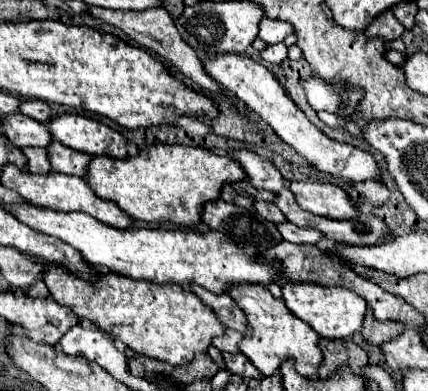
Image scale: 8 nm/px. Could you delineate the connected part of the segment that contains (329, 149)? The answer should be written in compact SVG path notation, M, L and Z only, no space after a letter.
M206 54L204 56L204 68L208 74L232 96L236 96L240 102L246 104L248 110L258 114L272 130L290 144L304 160L308 160L312 166L316 166L322 172L328 172L332 176L346 178L350 182L366 182L366 180L380 180L380 168L378 162L370 152L364 152L356 146L336 142L328 138L324 132L320 132L306 114L288 98L280 82L274 78L274 74L264 68L262 64L254 62L246 54Z

